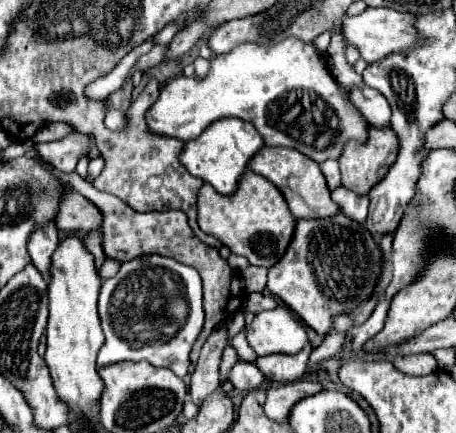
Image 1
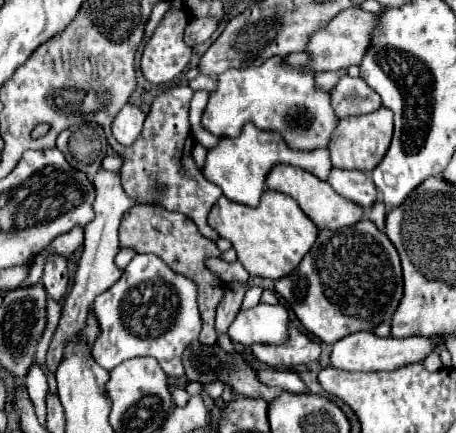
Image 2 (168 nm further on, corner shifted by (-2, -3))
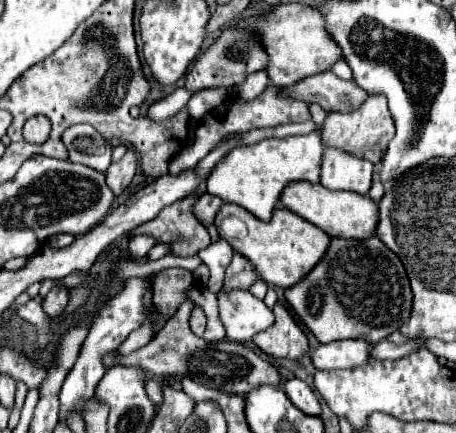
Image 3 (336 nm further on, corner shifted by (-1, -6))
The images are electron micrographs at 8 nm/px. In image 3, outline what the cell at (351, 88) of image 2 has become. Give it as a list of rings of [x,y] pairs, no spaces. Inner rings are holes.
[[[333,71],[313,75],[295,83],[295,87],[285,89],[287,95],[295,95],[295,99],[303,101],[319,101],[319,105],[331,111],[355,111],[367,99],[367,93],[355,83],[339,79]]]

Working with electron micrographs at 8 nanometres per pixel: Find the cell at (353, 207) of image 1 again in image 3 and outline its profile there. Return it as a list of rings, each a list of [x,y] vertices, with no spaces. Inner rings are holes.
[[[325,149],[321,165],[321,185],[335,191],[353,191],[367,195],[371,189],[373,163],[355,159],[343,151]]]

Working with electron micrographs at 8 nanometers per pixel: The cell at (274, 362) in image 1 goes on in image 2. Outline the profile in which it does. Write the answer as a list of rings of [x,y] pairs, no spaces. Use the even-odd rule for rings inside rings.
[[[292,322],[288,324],[288,340],[284,344],[254,344],[254,356],[268,366],[300,366],[318,360],[320,344],[310,340],[304,332],[300,332]]]

